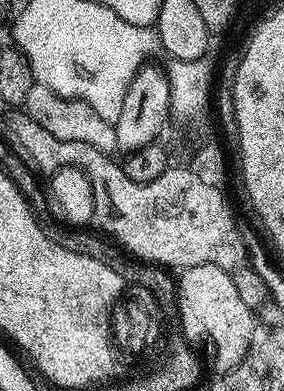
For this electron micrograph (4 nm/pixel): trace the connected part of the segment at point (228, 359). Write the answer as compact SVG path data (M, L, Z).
M199 264L181 270L177 282L178 312L182 331L206 338L213 345L213 362L218 371L235 368L247 356L255 325L255 312L243 304L239 288L235 288L233 274L211 264Z

